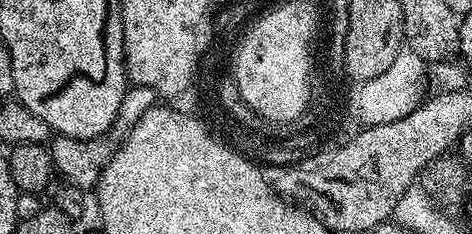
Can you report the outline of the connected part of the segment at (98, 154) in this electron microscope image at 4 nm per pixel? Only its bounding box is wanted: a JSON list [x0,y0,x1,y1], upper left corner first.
[47,85,158,191]

